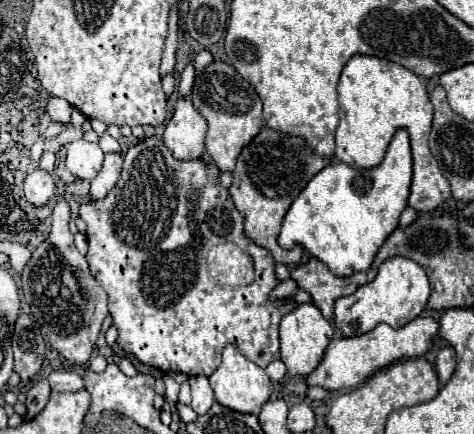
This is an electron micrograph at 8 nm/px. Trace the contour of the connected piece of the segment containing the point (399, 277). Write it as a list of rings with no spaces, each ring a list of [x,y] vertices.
[[[389,257],[371,283],[365,283],[353,295],[335,301],[335,329],[341,331],[343,337],[357,337],[359,333],[375,329],[379,323],[399,329],[423,313],[429,293],[431,285],[423,267],[407,257]]]

